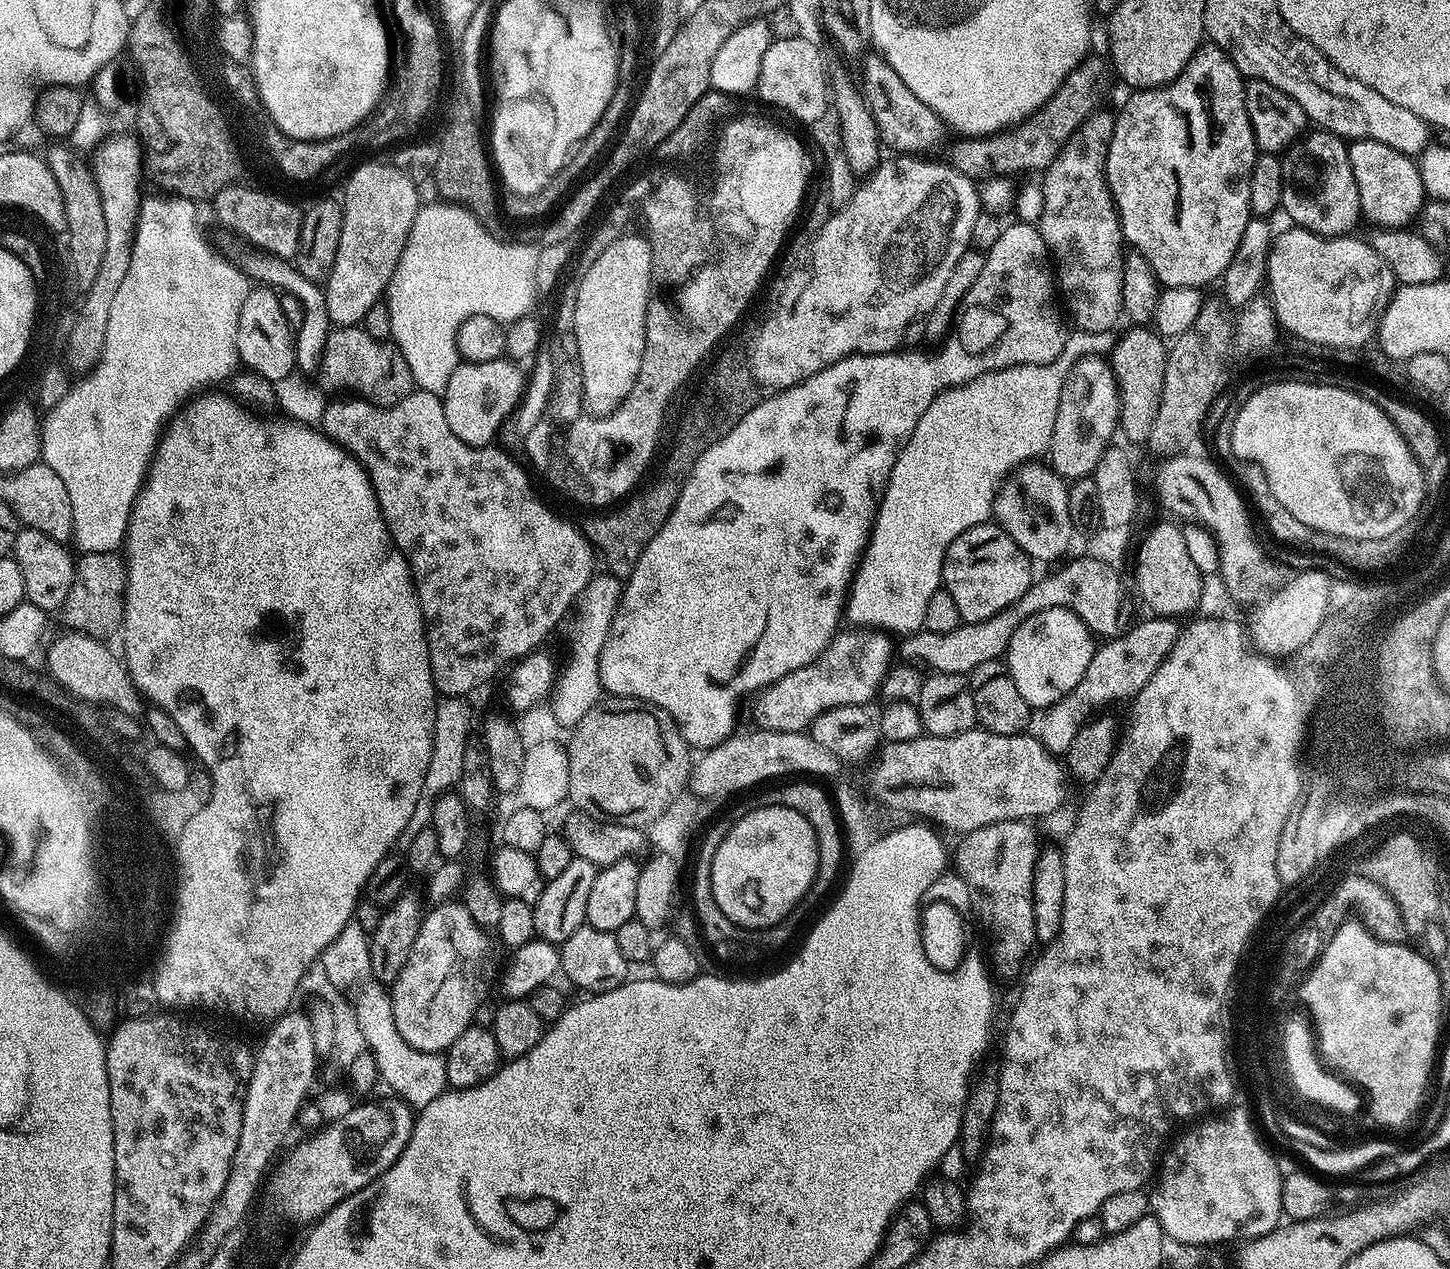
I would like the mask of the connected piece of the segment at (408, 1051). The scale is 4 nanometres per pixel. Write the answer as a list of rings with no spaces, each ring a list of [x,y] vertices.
[[[350,922],[326,946],[326,950],[319,958],[319,967],[324,967],[324,976],[332,983],[331,987],[339,995],[348,1000],[353,1008],[354,1017],[358,1020],[358,1027],[362,1030],[365,1046],[377,1063],[380,1071],[379,1079],[383,1087],[388,1087],[389,1093],[408,1103],[413,1110],[430,1106],[434,1098],[438,1098],[448,1088],[446,1066],[443,1055],[435,1052],[419,1052],[398,1034],[398,1026],[394,1026],[394,1010],[389,989],[378,978],[374,978],[374,970],[370,967],[369,934],[355,922]]]

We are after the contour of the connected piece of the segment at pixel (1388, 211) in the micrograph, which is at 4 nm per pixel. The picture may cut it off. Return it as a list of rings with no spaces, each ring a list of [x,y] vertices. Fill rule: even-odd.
[[[1373,140],[1351,141],[1348,157],[1354,170],[1354,182],[1358,182],[1360,210],[1365,221],[1373,220],[1373,225],[1382,228],[1403,228],[1411,225],[1411,220],[1419,212],[1421,215],[1426,193],[1420,169],[1413,157]]]

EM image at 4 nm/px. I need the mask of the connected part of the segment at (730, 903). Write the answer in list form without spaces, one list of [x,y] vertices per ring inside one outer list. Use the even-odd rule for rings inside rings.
[[[772,804],[769,808],[756,808],[729,827],[726,838],[722,838],[714,854],[714,862],[710,865],[714,902],[718,902],[718,910],[722,910],[736,927],[767,930],[787,921],[792,907],[804,895],[809,895],[817,870],[818,842],[807,818],[791,806],[783,808],[780,804]]]

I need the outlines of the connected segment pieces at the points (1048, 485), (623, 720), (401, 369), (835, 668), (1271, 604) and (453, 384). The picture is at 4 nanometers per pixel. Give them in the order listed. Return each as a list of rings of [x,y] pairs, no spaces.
[[[1030,462],[1020,471],[1015,473],[1014,478],[1006,480],[1001,487],[996,499],[994,509],[995,523],[1018,542],[1018,546],[1033,561],[1056,560],[1068,548],[1068,539],[1074,536],[1074,529],[1070,522],[1070,498],[1068,497],[1069,485],[1061,476],[1052,471],[1051,467],[1044,462]]]
[[[605,695],[600,703],[586,710],[586,718],[582,718],[582,722],[578,722],[576,727],[571,729],[569,736],[572,737],[566,740],[570,762],[568,800],[576,803],[573,805],[579,811],[599,814],[615,823],[643,829],[654,822],[674,802],[678,794],[682,794],[687,786],[694,760],[683,752],[683,747],[671,748],[668,745],[668,740],[660,729],[660,720],[667,721],[669,714],[662,710],[662,706],[637,704],[634,696]]]
[[[364,326],[333,327],[329,337],[326,338],[325,354],[322,356],[319,375],[324,375],[336,388],[358,391],[355,393],[372,404],[381,406],[397,404],[414,390],[412,374],[399,348],[395,343],[385,340],[371,336]]]
[[[848,630],[837,631],[827,648],[821,652],[817,660],[778,678],[773,684],[767,684],[755,693],[757,729],[765,732],[804,732],[811,729],[812,721],[828,708],[848,706],[850,704],[867,705],[867,700],[876,700],[880,686],[893,667],[894,644],[889,637],[878,630]]]
[[[1320,572],[1315,573],[1312,582],[1314,585],[1295,575],[1279,593],[1255,609],[1256,617],[1252,620],[1252,628],[1250,624],[1250,634],[1259,651],[1273,658],[1281,658],[1280,656],[1286,656],[1290,652],[1296,654],[1312,638],[1313,630],[1320,624],[1326,606],[1322,594],[1325,589],[1324,577]]]
[[[501,358],[492,361],[471,361],[461,362],[450,375],[450,382],[446,383],[446,388],[442,393],[444,401],[444,413],[446,422],[450,422],[450,430],[475,448],[483,448],[491,445],[496,436],[496,431],[508,420],[508,415],[520,404],[520,399],[524,396],[524,372],[519,363],[511,358]]]

